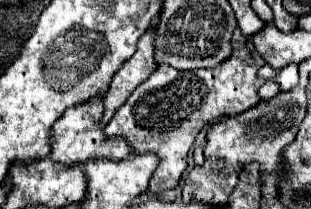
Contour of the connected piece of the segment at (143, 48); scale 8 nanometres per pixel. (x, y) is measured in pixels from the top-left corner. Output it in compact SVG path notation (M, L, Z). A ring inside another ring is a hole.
M152 24L152 28L138 42L136 54L122 64L122 68L114 74L110 82L110 90L106 94L106 124L110 122L114 112L126 102L130 92L134 92L134 88L142 84L142 80L146 80L146 76L154 68L156 64L154 64L154 24Z

